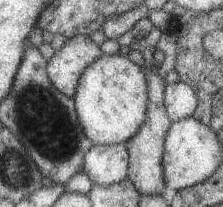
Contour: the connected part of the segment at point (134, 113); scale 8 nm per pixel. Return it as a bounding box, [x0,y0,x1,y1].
[75,54,150,145]

